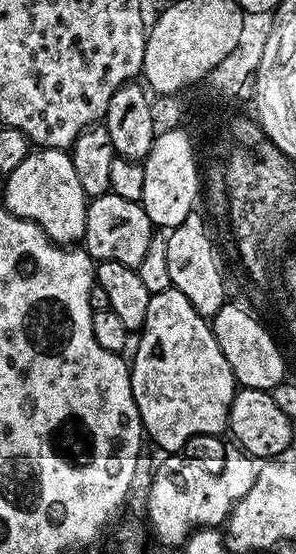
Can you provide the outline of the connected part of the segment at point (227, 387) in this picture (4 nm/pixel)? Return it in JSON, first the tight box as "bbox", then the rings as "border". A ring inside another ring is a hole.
{"bbox":[129,287,239,455],"border":[[[170,287],[150,296],[147,303],[147,319],[139,331],[132,350],[129,378],[139,407],[142,430],[169,455],[177,455],[192,437],[205,437],[208,433],[225,433],[229,423],[229,408],[239,388],[231,367],[215,339],[210,322],[191,307],[183,291]]]}

